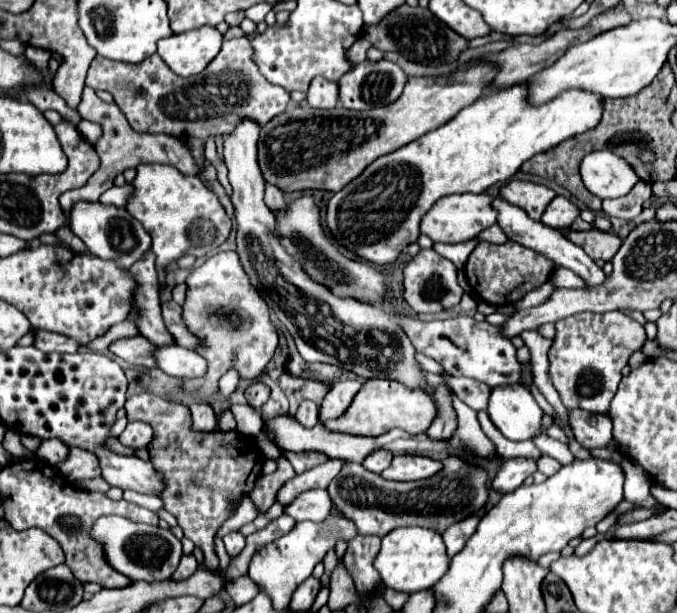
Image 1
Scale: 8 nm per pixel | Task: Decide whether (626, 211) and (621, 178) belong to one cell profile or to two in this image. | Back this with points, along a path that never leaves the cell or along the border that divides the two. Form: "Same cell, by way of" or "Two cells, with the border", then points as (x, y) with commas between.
Two cells, with the border (603, 201), (607, 199), (621, 198), (622, 196), (629, 194), (634, 189), (634, 186), (639, 182), (639, 179)

